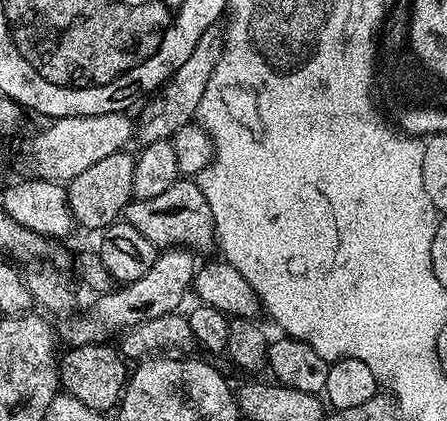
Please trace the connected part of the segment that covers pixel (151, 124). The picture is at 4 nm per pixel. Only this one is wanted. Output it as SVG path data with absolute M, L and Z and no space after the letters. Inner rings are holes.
M215 29L205 32L201 41L197 41L197 49L193 49L189 61L185 61L185 65L173 72L158 92L142 104L144 107L139 119L137 115L137 139L140 139L140 144L156 143L158 139L170 140L177 133L177 129L192 122L197 105L201 101L201 93L205 93L205 85L209 81L215 62L219 60L220 50L220 32Z

